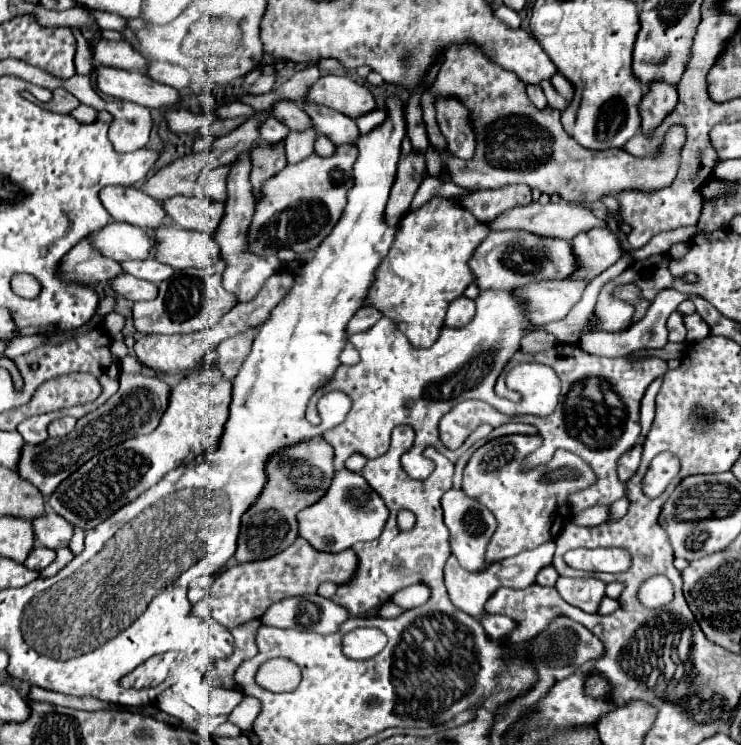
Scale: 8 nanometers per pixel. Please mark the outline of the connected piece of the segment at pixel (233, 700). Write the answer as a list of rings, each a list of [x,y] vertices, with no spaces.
[[[219,688],[217,692],[219,692],[219,696],[215,696],[213,702],[211,702],[211,706],[207,708],[209,714],[213,714],[213,716],[217,716],[217,714],[229,714],[241,702],[241,698],[243,698],[241,692],[229,690],[229,688]]]

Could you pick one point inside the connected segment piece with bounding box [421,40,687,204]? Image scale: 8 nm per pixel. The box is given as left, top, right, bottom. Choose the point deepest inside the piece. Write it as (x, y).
(517, 143)

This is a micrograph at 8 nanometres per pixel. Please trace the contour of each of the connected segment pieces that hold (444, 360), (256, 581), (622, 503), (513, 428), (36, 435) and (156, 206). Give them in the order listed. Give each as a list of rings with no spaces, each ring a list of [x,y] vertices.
[[[481,290],[473,320],[461,328],[443,326],[439,340],[431,348],[413,348],[389,318],[381,318],[369,330],[351,336],[351,342],[361,354],[359,364],[339,366],[333,382],[313,396],[313,404],[317,404],[323,394],[337,390],[347,394],[353,402],[345,422],[323,432],[323,438],[335,450],[335,468],[343,468],[353,452],[367,458],[383,456],[389,448],[391,430],[399,424],[407,424],[415,430],[417,446],[435,446],[451,462],[457,462],[475,440],[485,438],[491,432],[491,426],[481,424],[461,448],[449,450],[443,446],[437,432],[441,416],[463,400],[483,400],[497,406],[503,414],[519,414],[515,404],[495,396],[493,386],[505,364],[519,350],[519,342],[527,332],[533,332],[533,324],[527,322],[527,310],[523,302],[515,298],[515,290]]]
[[[297,538],[287,550],[265,558],[265,560],[255,560],[255,562],[245,562],[237,564],[233,568],[227,568],[219,576],[215,576],[215,582],[211,584],[207,596],[193,606],[193,614],[201,618],[213,618],[225,628],[235,628],[247,620],[261,618],[263,612],[287,598],[287,596],[299,596],[299,594],[315,594],[317,586],[321,582],[335,582],[343,584],[347,578],[353,576],[357,566],[357,556],[353,550],[343,550],[343,552],[319,552],[313,550],[313,546],[305,538]]]
[[[621,498],[619,502],[613,502],[613,504],[609,506],[609,510],[611,510],[611,518],[609,518],[607,522],[617,522],[617,518],[625,516],[625,514],[627,514],[627,506],[629,506],[627,498]]]
[[[511,422],[511,424],[503,424],[503,426],[493,430],[493,436],[505,436],[505,434],[537,434],[537,428],[531,424]]]
[[[45,414],[45,416],[33,416],[19,424],[19,434],[27,444],[41,444],[47,438],[47,424],[55,418],[61,418],[61,414]]]
[[[105,186],[99,192],[105,210],[119,222],[127,222],[141,228],[157,228],[165,222],[161,202],[143,194],[133,186]]]

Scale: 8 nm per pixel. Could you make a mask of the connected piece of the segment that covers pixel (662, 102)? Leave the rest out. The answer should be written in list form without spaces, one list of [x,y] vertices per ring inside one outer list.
[[[651,82],[651,86],[647,86],[647,92],[639,102],[643,132],[651,132],[657,124],[661,124],[661,120],[675,108],[675,104],[675,86],[667,86],[665,82]]]

